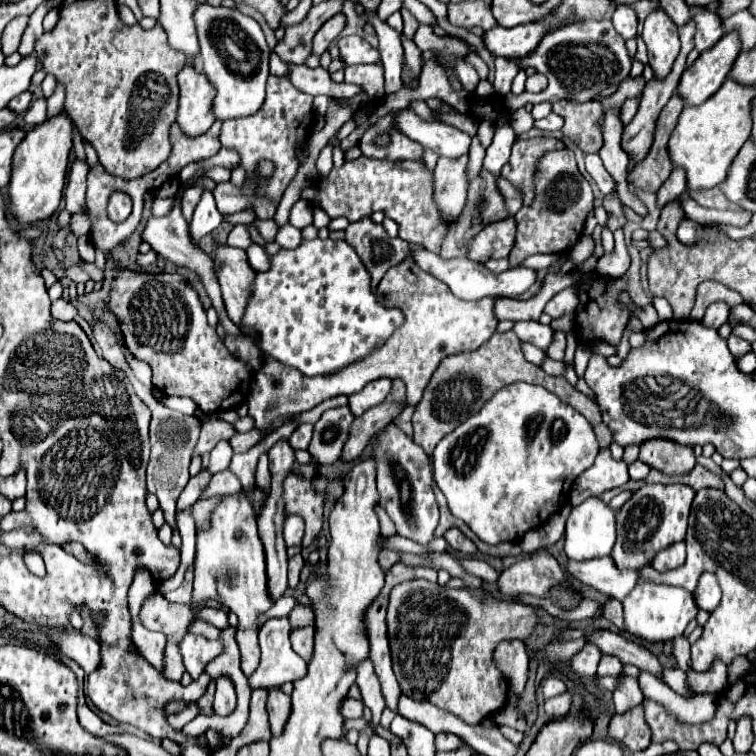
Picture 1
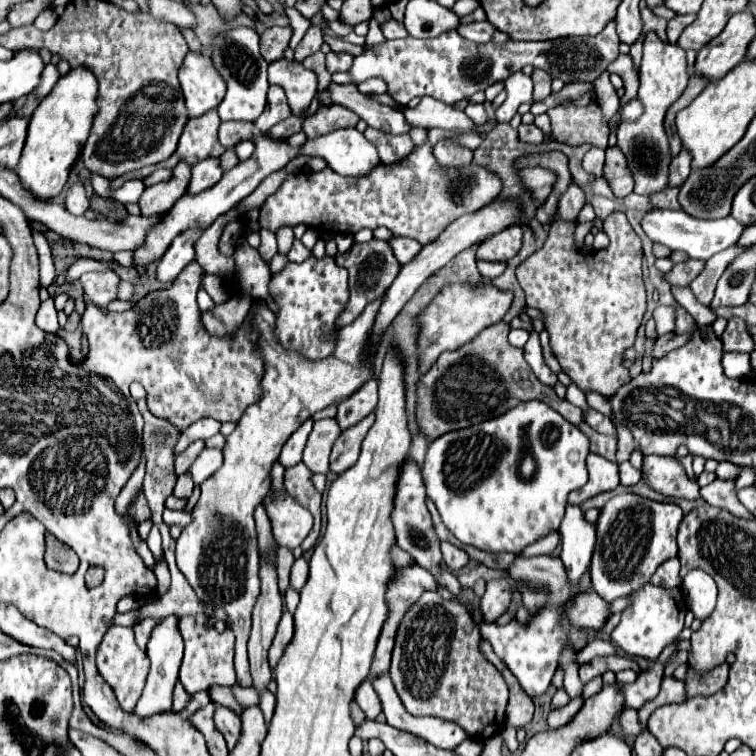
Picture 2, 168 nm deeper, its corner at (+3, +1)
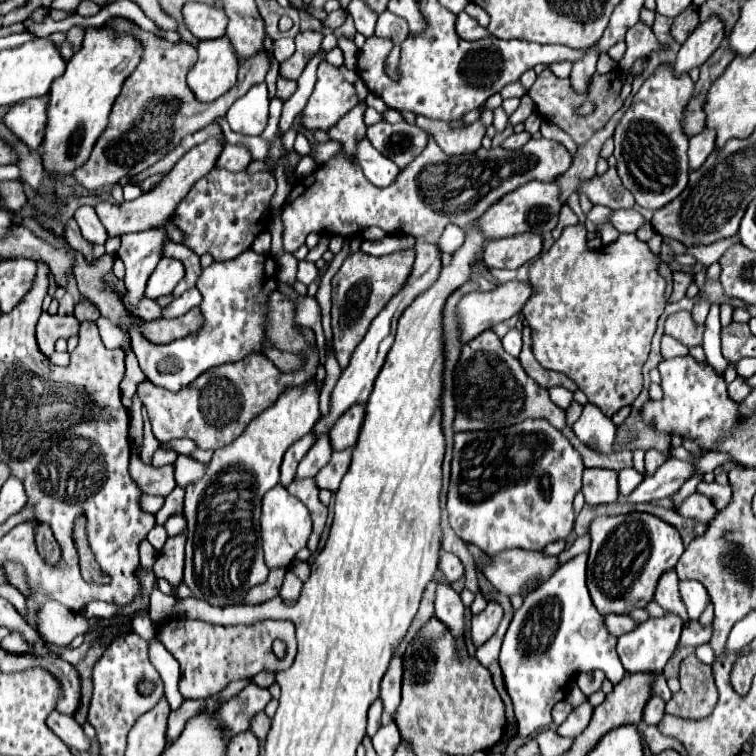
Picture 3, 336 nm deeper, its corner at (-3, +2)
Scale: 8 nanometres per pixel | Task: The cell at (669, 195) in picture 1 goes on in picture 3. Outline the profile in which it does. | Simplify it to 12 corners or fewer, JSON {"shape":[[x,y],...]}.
{"shape":[[713,128],[689,140],[689,168],[697,170],[715,148]]}

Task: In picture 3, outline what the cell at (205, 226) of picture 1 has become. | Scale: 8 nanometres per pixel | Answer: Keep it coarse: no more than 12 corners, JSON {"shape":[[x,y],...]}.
{"shape":[[163,258],[153,270],[145,296],[157,300],[173,292],[185,270]]}

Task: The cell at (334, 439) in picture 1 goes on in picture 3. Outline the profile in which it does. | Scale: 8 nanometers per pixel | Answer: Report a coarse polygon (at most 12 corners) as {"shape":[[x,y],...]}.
{"shape":[[329,436],[301,460],[295,478],[313,478],[329,462]]}

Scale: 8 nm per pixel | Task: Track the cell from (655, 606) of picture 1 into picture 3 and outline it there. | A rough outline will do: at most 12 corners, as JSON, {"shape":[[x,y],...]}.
{"shape":[[649,618],[623,634],[617,654],[629,674],[661,672],[683,622]]}

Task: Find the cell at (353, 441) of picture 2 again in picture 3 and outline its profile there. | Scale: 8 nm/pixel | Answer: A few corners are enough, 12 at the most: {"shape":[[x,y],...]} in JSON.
{"shape":[[351,448],[333,452],[315,476],[319,490],[337,492],[349,468]]}

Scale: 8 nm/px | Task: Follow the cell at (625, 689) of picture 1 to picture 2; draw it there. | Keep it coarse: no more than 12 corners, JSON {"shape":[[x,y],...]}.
{"shape":[[623,707],[619,713],[621,731],[625,735],[637,735],[641,725],[637,711]]}

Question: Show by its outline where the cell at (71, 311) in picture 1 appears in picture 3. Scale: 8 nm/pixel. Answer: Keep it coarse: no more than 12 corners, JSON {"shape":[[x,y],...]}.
{"shape":[[41,314],[37,346],[53,354],[59,338],[71,338],[79,330],[75,316]]}

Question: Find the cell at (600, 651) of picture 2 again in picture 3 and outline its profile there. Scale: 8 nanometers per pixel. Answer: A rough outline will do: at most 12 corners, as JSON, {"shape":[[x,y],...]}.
{"shape":[[662,672],[653,674],[652,692],[668,702],[672,698]]}

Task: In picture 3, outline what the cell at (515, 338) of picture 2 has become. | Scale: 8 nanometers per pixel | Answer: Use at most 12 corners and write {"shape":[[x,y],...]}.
{"shape":[[509,330],[501,344],[511,356],[521,352],[521,332]]}

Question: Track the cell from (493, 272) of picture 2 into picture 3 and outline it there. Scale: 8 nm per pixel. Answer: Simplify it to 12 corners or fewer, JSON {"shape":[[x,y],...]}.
{"shape":[[449,224],[435,242],[441,252],[453,254],[465,236],[459,226]]}

